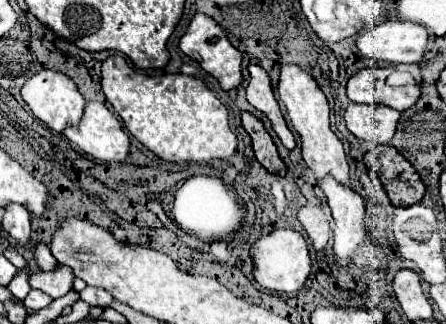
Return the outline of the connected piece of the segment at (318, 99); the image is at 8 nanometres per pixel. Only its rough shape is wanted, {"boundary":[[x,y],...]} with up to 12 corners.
{"boundary":[[283,64],[277,90],[317,180],[349,184],[341,140],[315,78]]}

